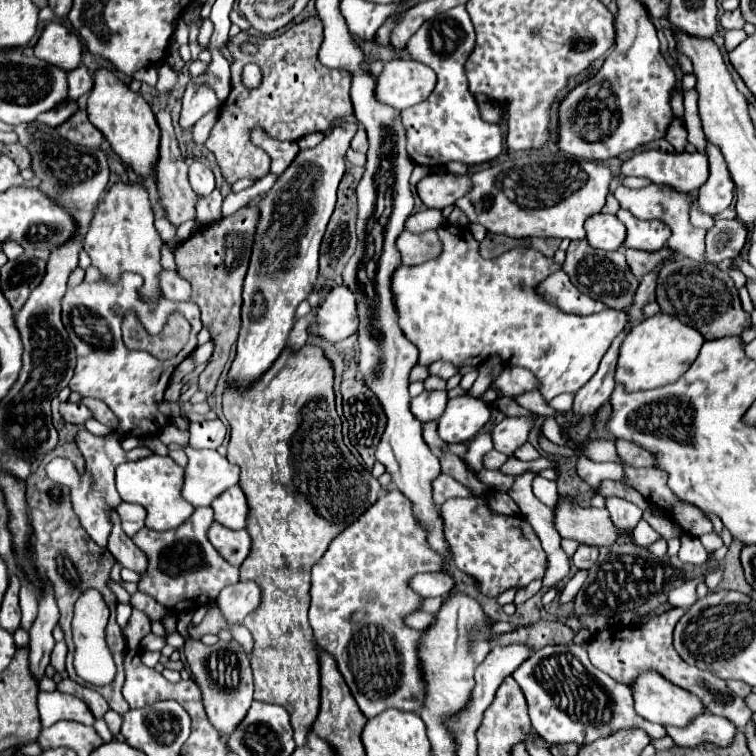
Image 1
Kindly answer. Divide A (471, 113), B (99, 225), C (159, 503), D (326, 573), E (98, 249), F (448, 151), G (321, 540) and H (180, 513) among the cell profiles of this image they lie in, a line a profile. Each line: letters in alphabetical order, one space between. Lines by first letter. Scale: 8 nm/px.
A F
B E
C H
D
G

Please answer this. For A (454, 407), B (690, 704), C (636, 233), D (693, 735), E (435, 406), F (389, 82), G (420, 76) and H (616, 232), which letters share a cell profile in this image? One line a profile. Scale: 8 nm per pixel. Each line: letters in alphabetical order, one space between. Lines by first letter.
A
B
C
D
E
F G
H

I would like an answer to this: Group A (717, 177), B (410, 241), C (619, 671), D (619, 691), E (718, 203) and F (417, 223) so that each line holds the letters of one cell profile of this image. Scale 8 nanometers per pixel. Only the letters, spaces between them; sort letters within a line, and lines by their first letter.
A E
B
C
D
F

